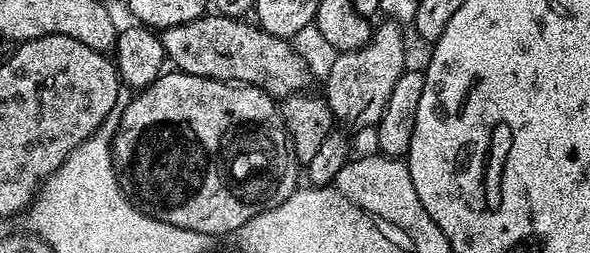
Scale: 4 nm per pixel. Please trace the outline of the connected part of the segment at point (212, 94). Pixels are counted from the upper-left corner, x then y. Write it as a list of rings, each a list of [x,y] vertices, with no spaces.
[[[165,71],[155,84],[134,97],[137,98],[119,113],[117,132],[113,135],[113,167],[121,190],[142,213],[206,235],[233,235],[255,215],[279,207],[299,188],[299,162],[293,156],[278,102],[254,85]]]

